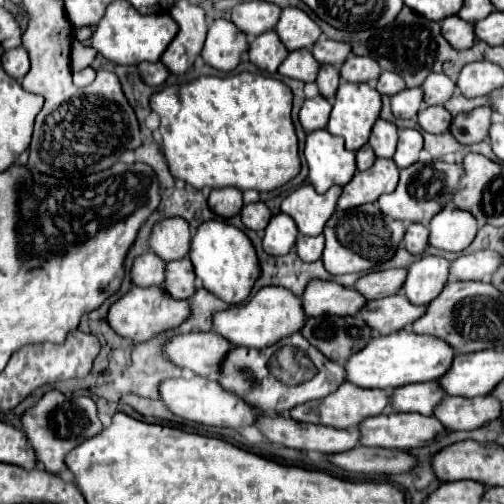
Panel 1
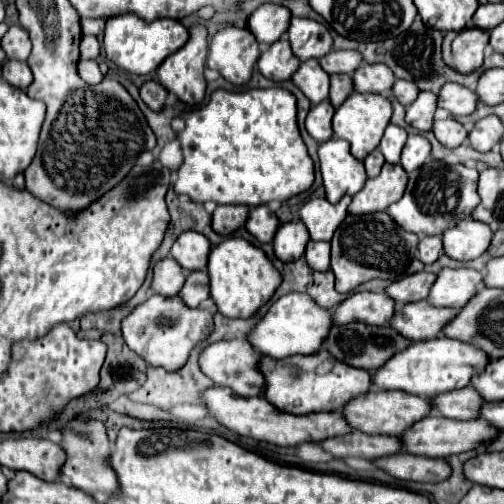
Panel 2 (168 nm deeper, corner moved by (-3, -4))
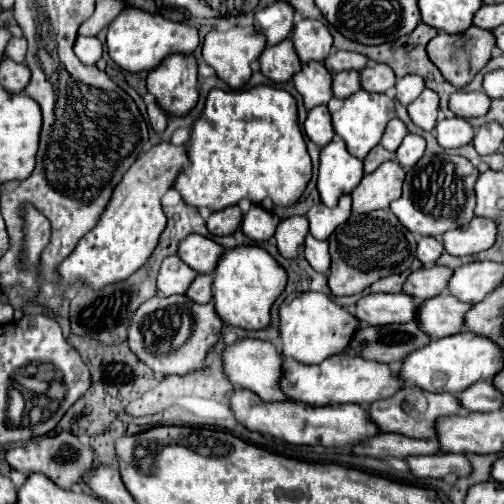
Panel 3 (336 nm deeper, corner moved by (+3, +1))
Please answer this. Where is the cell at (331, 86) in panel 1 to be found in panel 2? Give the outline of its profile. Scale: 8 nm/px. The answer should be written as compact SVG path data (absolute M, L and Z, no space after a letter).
M330 75L330 103L334 107L340 107L348 95L352 95L354 85L350 75Z

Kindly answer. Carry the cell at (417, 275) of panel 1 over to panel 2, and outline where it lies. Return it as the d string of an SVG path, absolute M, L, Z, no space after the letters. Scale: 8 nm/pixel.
M470 267L442 269L428 295L428 301L436 307L462 309L484 287L482 273Z

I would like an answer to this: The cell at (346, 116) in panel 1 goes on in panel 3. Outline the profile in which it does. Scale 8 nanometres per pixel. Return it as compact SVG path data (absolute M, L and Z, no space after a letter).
M360 90L360 92L348 96L344 100L344 106L332 114L332 126L334 126L334 132L344 138L348 152L362 160L380 142L386 124L394 116L396 114L394 114L394 100L392 98L388 98L386 94L372 94L372 92Z

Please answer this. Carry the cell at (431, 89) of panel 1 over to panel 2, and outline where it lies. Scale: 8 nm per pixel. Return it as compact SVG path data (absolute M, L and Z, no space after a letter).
M446 83L438 95L438 107L448 109L452 117L474 113L476 103L478 103L476 93L458 83Z

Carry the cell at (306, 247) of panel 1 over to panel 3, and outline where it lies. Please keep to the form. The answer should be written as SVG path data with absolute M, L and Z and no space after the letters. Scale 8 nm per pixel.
M306 236L306 248L304 258L310 262L310 266L318 272L328 272L330 268L330 254L328 254L328 242L316 240L314 236Z

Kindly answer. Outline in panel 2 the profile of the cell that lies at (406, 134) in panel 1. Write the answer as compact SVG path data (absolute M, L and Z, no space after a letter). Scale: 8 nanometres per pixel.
M410 135L404 145L400 165L410 173L422 167L428 157L430 157L430 141L424 135Z

